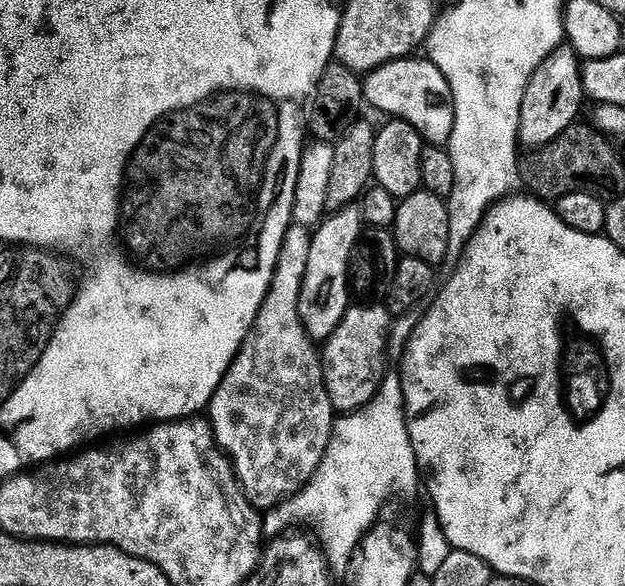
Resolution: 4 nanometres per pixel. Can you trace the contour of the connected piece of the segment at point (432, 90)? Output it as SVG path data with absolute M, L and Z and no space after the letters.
M426 59L391 61L388 65L366 74L363 95L368 106L388 113L388 118L408 121L428 145L446 146L451 140L455 122L455 104L445 75L433 62Z

